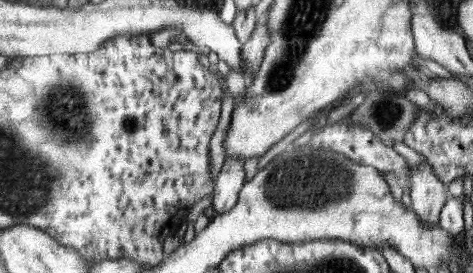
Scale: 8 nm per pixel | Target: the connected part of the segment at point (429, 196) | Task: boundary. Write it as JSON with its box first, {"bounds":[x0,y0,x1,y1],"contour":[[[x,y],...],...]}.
{"bounds":[408,159,447,227],"contour":[[[423,159],[417,166],[409,165],[408,172],[412,210],[429,227],[439,226],[439,213],[447,205],[447,187],[439,181],[432,165]]]}

